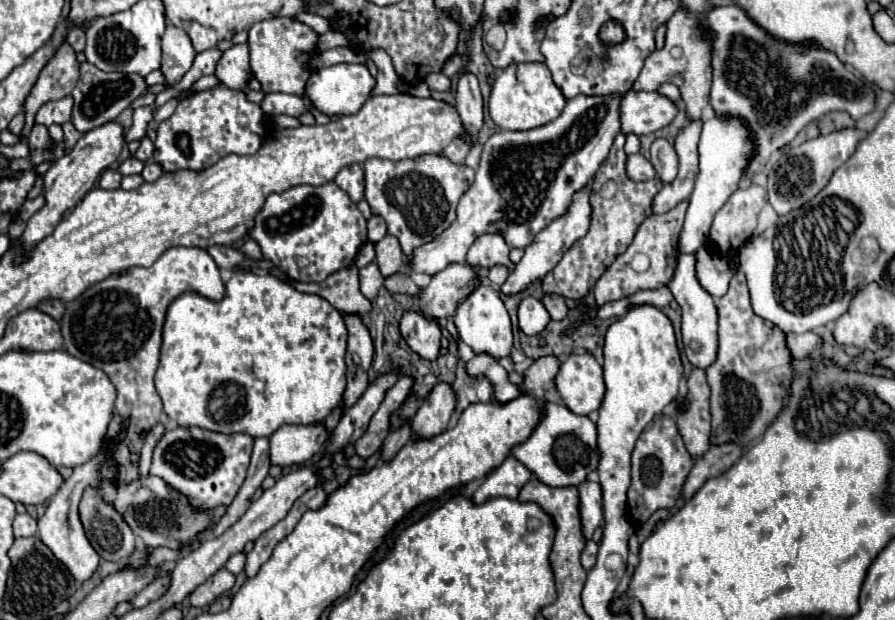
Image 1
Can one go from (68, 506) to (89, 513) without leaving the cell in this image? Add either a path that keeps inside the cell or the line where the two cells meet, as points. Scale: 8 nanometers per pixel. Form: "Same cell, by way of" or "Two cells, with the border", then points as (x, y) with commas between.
Two cells, with the border (93, 485), (84, 490), (82, 501), (79, 505), (79, 515), (86, 536), (92, 548), (100, 556), (102, 563)

